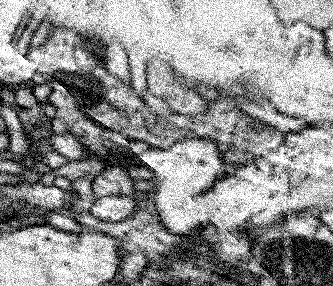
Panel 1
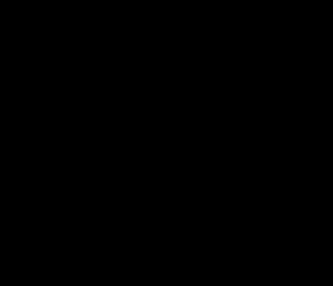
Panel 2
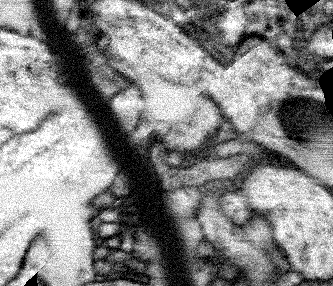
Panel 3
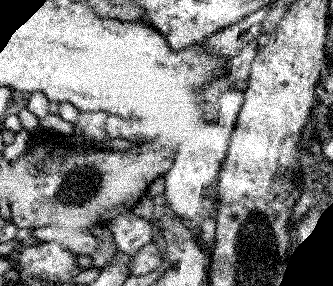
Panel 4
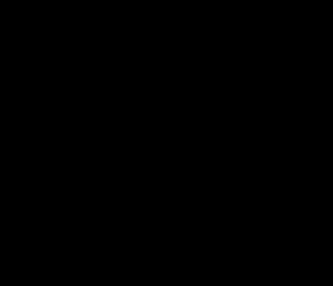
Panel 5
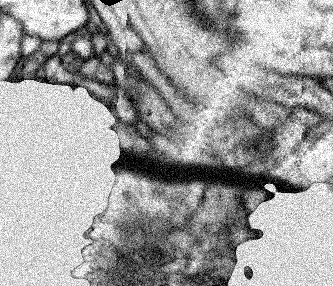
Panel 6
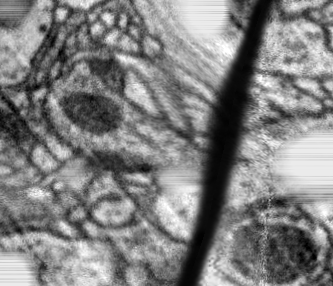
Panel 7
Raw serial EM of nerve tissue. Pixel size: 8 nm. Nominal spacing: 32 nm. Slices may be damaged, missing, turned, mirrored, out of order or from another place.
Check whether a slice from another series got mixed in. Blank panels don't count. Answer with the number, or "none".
none

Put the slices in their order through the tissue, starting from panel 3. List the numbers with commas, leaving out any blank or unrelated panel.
3, 4, 1, 7, 6

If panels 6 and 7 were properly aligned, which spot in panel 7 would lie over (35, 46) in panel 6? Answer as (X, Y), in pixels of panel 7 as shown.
(64, 17)

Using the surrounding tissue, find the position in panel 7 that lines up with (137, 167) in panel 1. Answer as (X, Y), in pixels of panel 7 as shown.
(131, 170)

